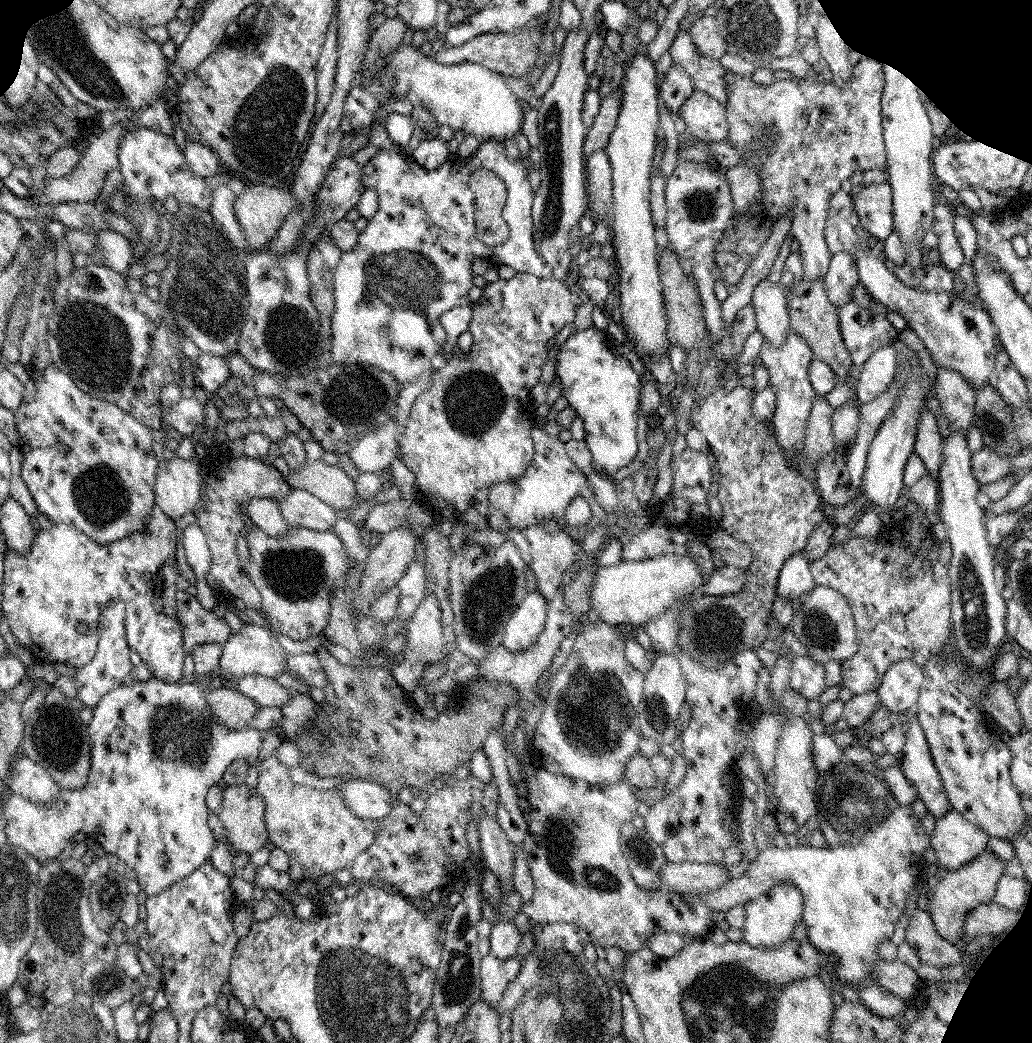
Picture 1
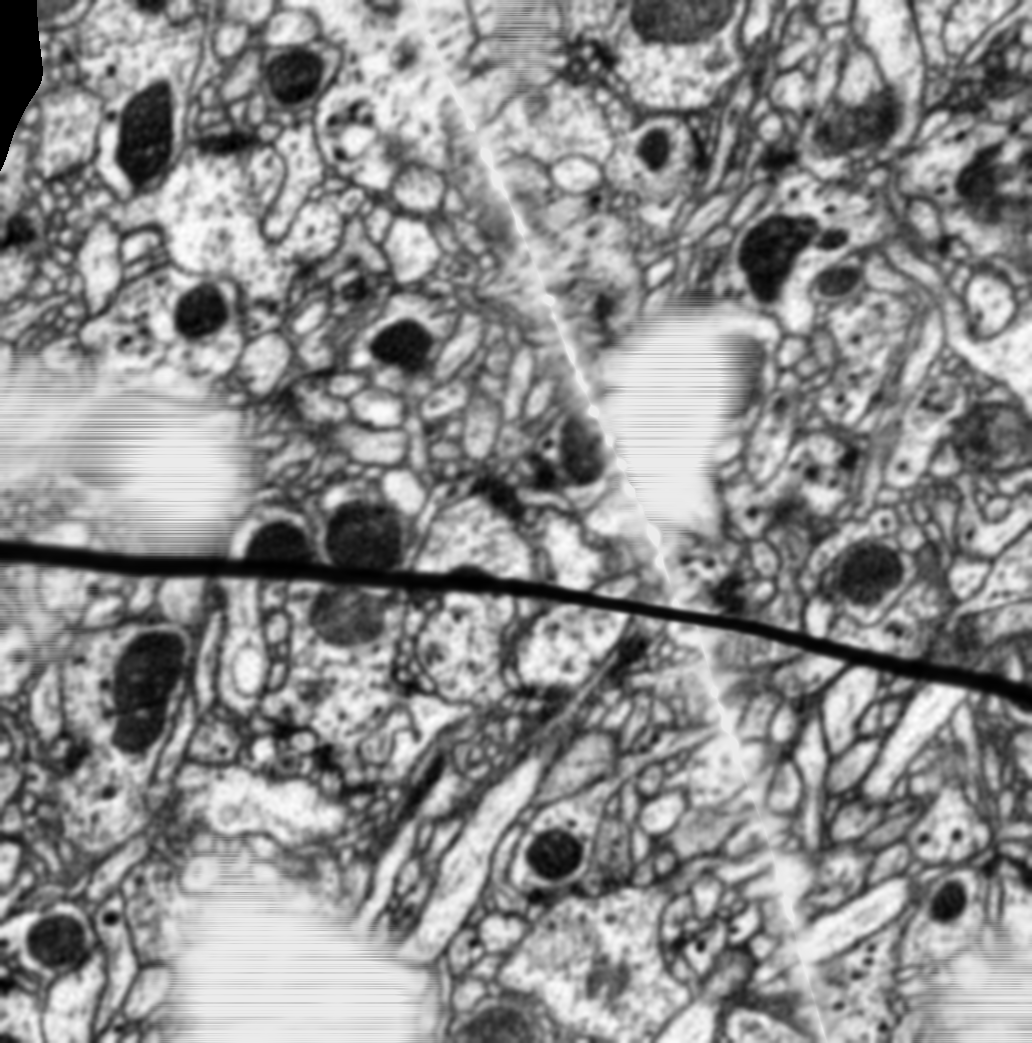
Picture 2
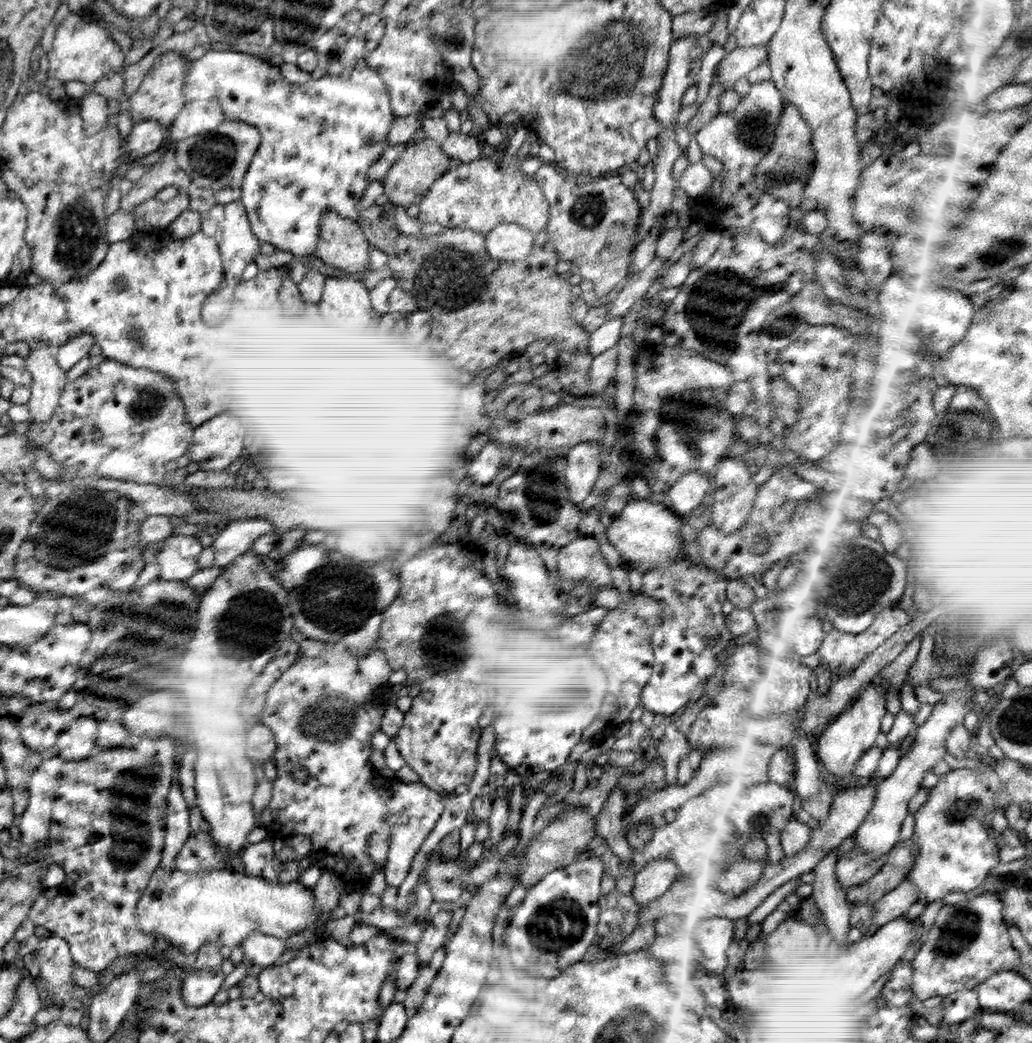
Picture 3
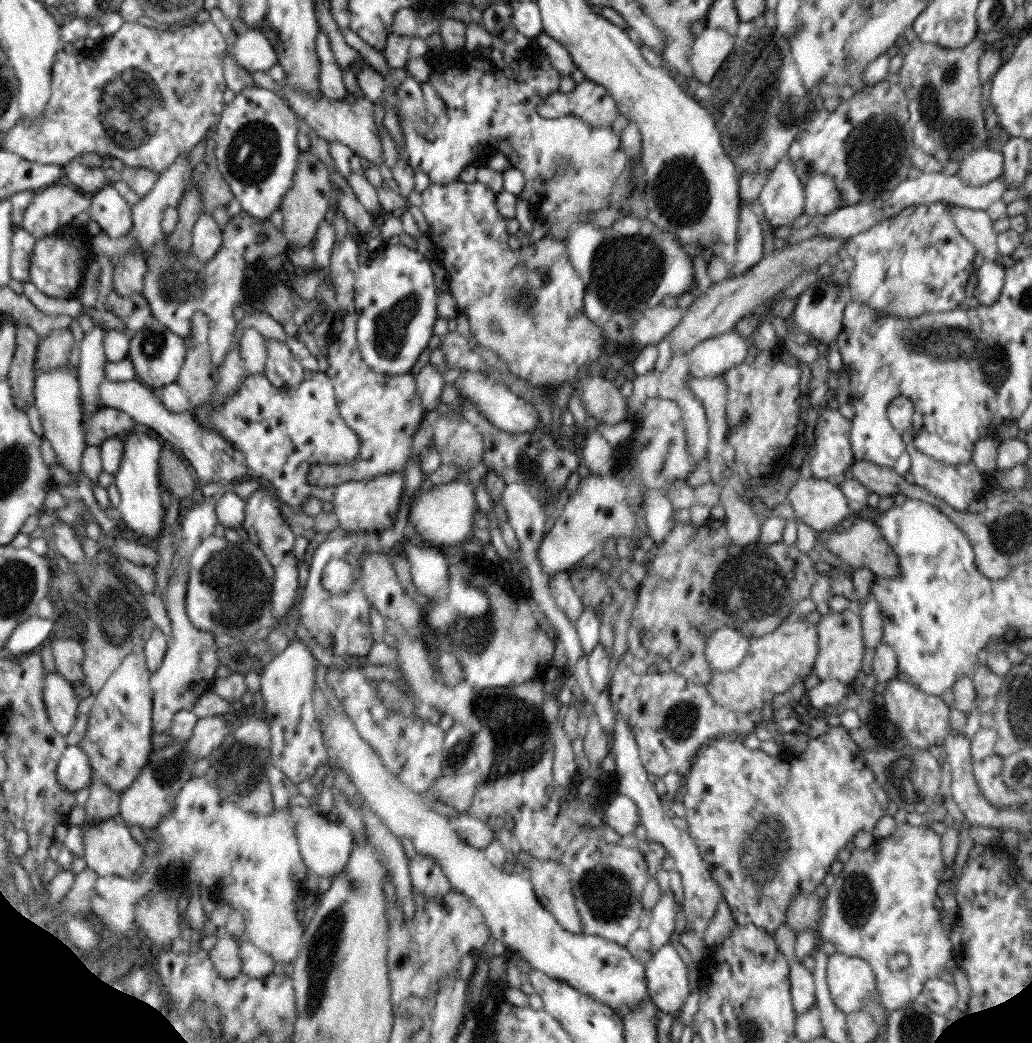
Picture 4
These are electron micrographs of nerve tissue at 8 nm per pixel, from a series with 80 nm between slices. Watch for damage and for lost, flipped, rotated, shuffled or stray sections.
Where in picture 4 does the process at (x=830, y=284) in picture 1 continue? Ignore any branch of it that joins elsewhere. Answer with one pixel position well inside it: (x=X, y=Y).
(x=112, y=214)

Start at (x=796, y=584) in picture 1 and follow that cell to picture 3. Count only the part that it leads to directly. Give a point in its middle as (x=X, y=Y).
(x=804, y=637)

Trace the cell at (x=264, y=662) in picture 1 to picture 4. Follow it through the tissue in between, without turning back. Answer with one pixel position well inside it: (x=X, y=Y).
(x=820, y=506)

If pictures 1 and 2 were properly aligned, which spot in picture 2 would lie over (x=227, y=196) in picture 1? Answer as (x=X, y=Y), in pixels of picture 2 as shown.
(x=152, y=594)

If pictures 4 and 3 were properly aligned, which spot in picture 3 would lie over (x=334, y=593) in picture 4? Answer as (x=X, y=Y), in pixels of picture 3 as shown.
(x=773, y=533)

